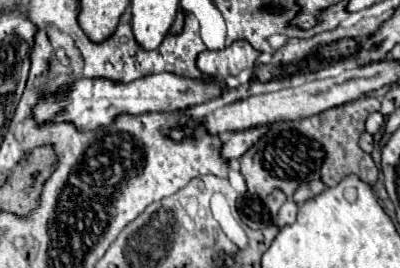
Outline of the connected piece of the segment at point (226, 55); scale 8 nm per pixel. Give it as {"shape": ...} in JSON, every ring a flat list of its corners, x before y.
{"shape":[[239,40,219,52,211,52,211,50,201,52,197,56,197,68,205,76,221,80,221,78,237,76,245,68,251,68,257,56,259,56,257,50,253,50,247,42]]}

